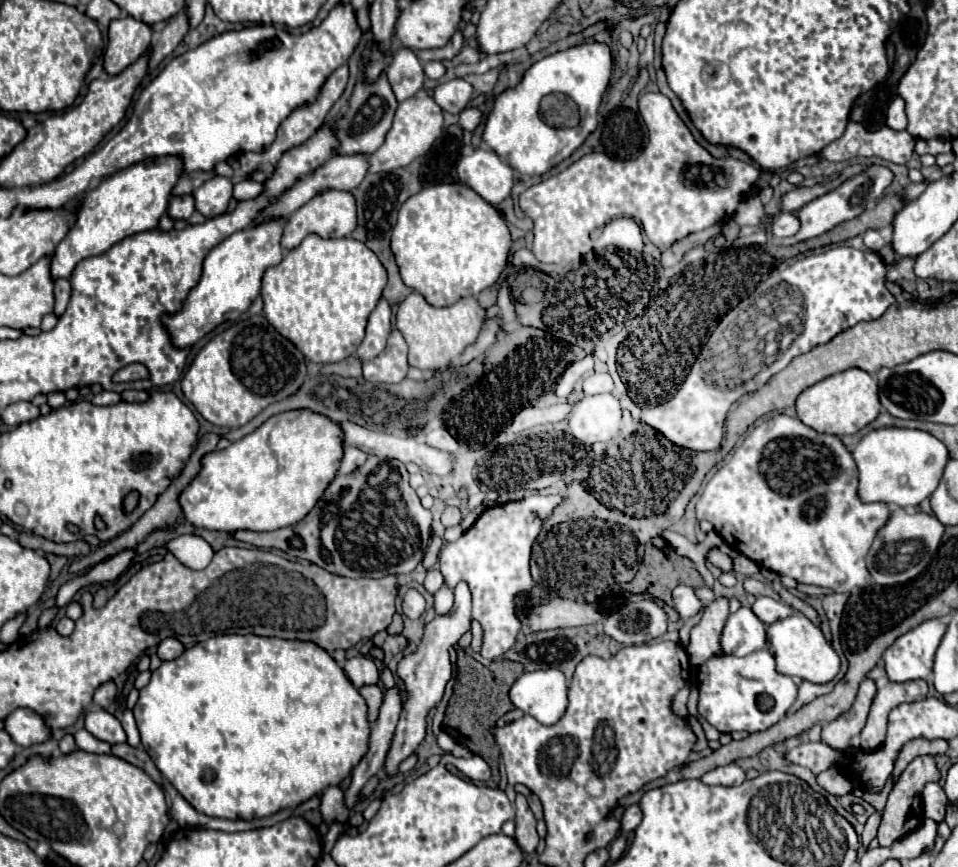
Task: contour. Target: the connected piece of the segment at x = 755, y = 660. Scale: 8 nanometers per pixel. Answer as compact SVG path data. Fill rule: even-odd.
M761 649L745 657L717 655L699 667L699 713L719 733L767 731L785 717L787 709L795 703L795 699L797 685L791 677L777 671L775 659L769 649ZM761 697L769 697L773 701L773 705L765 711L757 707Z

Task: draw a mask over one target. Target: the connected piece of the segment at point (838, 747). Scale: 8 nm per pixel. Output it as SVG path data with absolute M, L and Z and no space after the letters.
M865 679L859 687L859 695L857 695L857 701L853 703L853 707L845 715L823 725L821 739L835 751L845 751L855 741L855 737L859 737L861 729L865 727L875 693L877 693L875 683L871 679Z

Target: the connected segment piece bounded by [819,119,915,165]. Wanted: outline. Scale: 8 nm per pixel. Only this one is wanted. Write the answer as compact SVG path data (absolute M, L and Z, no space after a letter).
M849 119L847 131L829 143L819 155L827 161L851 161L855 157L877 156L895 165L905 165L911 159L915 139L907 131L893 131L887 126L876 131L869 131L861 123Z

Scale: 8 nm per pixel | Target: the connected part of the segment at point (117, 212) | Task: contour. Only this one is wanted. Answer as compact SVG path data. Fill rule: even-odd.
M167 155L145 163L135 163L133 167L125 167L104 178L95 189L87 191L83 195L75 227L67 233L67 237L57 245L53 253L51 259L53 279L69 277L79 261L105 253L109 247L113 247L115 243L119 243L129 235L155 229L159 225L161 215L167 213L173 187L181 175L183 175L183 159L179 155Z

